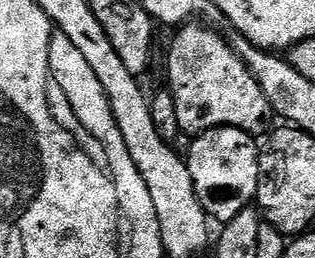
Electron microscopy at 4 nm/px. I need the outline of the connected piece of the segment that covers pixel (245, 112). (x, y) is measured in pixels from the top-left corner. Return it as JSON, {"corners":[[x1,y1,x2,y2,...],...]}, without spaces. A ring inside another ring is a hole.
{"corners":[[190,21,174,34,177,36,169,47,167,89,175,97,179,129,189,137,213,127,234,127,257,133,271,119,268,97,259,89,255,77,233,50,228,38,221,34,204,22]]}

